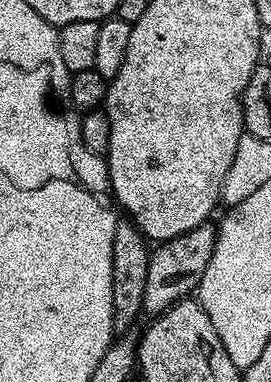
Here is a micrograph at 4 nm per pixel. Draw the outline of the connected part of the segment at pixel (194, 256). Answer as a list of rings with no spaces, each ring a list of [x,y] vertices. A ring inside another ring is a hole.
[[[204,224],[177,236],[168,242],[158,243],[151,250],[149,260],[149,276],[145,276],[145,296],[143,310],[154,316],[168,310],[175,302],[182,302],[198,287],[201,276],[213,256],[215,236],[214,225]]]

